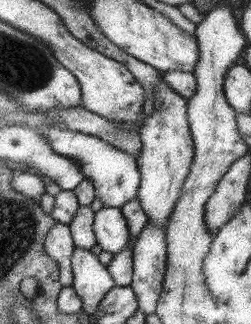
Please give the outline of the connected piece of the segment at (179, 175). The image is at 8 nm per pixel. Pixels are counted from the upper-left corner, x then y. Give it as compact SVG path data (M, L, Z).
M160 78L158 86L151 90L151 95L153 95L153 102L151 102L153 112L147 114L142 119L140 129L138 130L141 151L139 151L139 157L136 160L137 168L140 172L140 182L136 198L139 200L139 204L141 204L141 210L145 212L149 224L162 228L167 218L169 218L171 210L173 210L175 200L179 198L183 180L185 180L192 162L194 148L189 130L189 122L187 122L187 112L185 112L186 99L179 96L177 92L173 92L165 82L162 82L162 78Z

